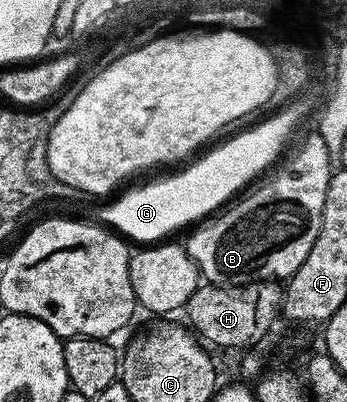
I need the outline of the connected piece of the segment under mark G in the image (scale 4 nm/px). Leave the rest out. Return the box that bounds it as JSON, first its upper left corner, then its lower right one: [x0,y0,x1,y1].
[102,103,306,244]

